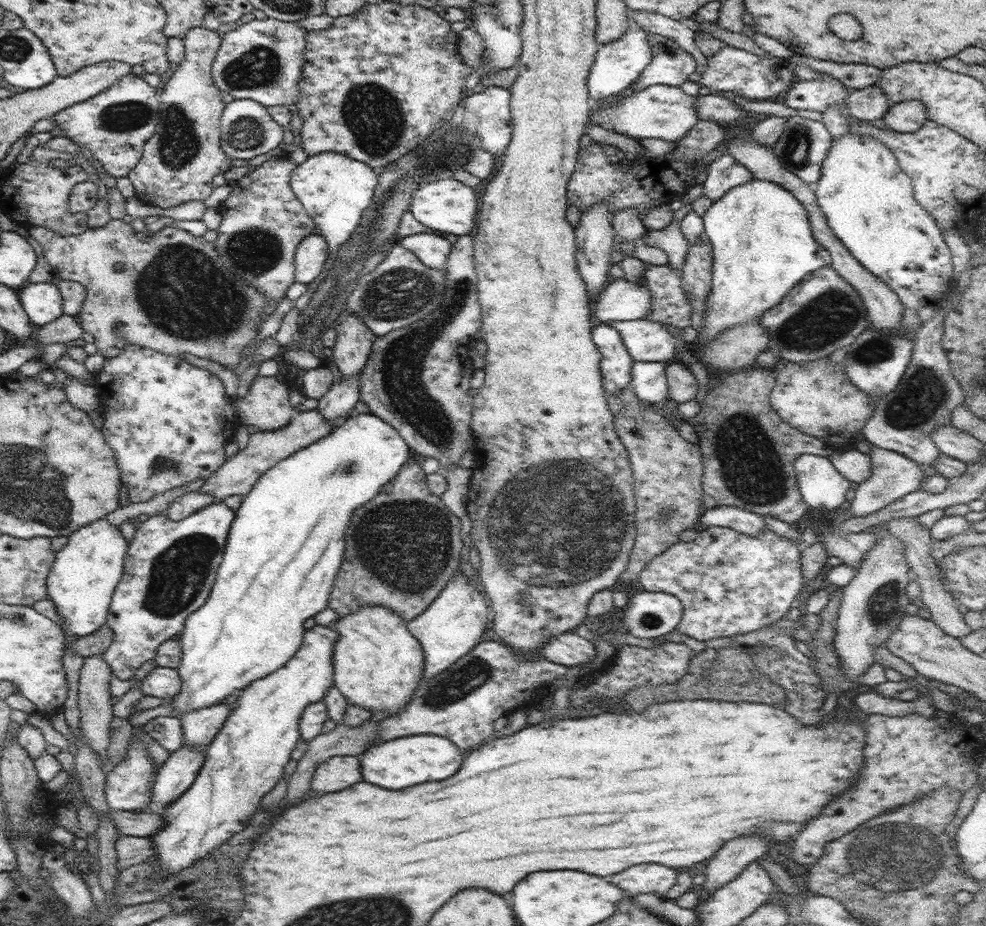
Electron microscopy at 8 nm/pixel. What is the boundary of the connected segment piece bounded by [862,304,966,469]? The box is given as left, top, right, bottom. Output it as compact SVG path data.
M944 304L936 306L934 318L923 322L914 333L912 358L900 384L890 395L876 400L876 407L862 429L863 435L874 446L900 452L906 455L906 458L914 460L922 469L931 466L941 453L932 440L932 431L952 422L956 408L966 400L965 392L954 378L942 348L944 317Z

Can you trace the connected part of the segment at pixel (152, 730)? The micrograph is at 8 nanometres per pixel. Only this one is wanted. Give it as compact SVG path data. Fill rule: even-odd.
M158 716L148 720L143 728L162 748L171 753L184 745L185 735L181 723L182 720L178 716Z

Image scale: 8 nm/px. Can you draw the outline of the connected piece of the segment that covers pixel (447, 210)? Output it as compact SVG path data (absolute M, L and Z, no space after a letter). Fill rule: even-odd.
M455 178L421 183L414 192L408 210L418 222L429 229L447 232L456 237L470 234L475 227L480 205L480 197L470 186Z

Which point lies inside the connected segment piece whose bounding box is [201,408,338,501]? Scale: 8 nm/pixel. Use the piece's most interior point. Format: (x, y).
(239, 473)

